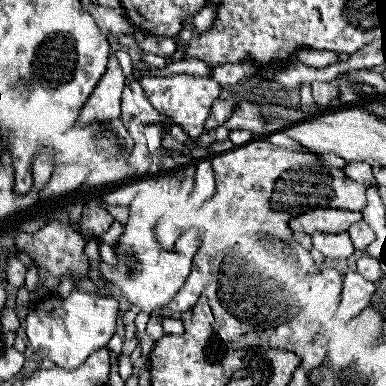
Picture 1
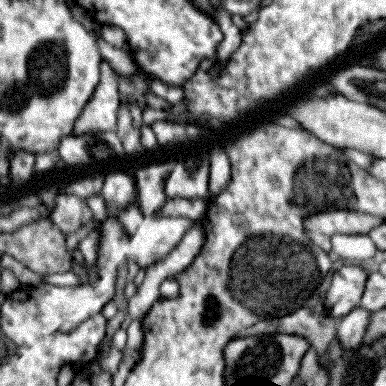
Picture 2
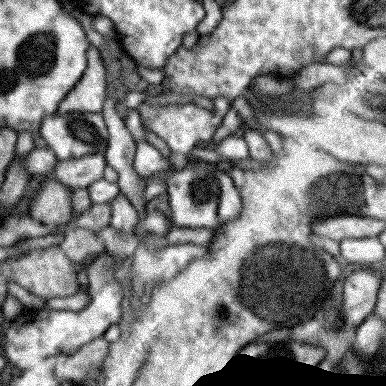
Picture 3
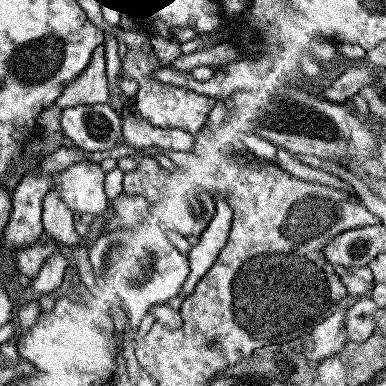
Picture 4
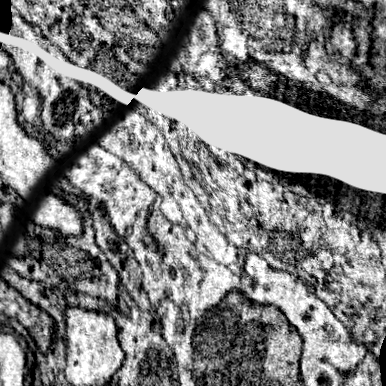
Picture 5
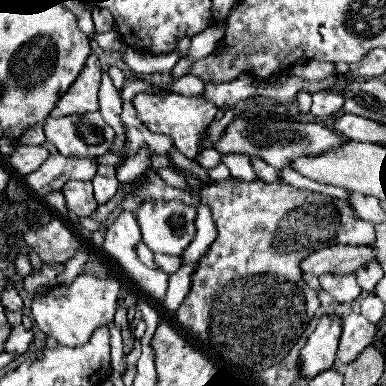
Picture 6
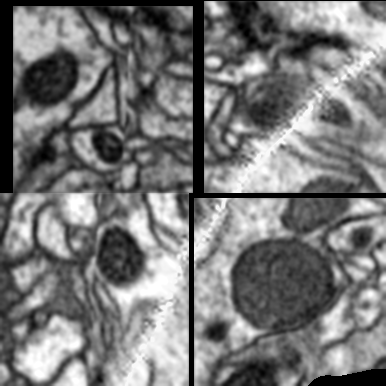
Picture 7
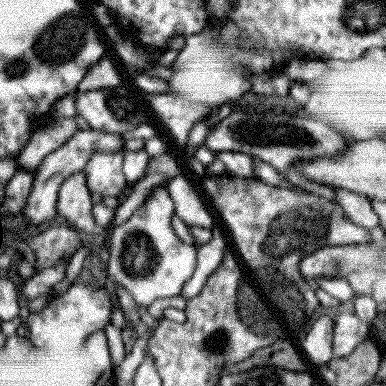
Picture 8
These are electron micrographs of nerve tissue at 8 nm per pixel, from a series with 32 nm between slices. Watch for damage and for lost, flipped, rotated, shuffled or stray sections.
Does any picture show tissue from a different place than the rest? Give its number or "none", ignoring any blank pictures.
5

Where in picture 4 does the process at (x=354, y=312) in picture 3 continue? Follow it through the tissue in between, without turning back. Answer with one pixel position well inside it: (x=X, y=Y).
(x=328, y=337)

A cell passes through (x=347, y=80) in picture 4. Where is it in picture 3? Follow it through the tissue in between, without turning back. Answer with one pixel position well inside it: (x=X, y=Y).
(x=332, y=93)

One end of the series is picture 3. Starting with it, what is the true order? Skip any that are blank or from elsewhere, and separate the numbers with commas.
3, 2, 1, 6, 8, 7, 4

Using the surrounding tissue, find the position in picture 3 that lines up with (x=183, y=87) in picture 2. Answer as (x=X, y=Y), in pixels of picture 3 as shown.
(x=166, y=66)

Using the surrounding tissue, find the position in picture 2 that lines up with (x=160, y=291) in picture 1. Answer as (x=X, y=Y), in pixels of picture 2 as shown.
(x=154, y=254)

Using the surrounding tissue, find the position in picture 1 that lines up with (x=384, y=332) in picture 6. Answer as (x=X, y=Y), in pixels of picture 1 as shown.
(x=381, y=291)

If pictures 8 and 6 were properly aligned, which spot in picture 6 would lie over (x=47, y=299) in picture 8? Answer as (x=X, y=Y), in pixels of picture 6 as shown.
(x=51, y=291)

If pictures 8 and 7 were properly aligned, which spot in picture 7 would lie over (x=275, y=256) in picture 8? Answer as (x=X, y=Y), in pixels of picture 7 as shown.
(x=298, y=229)

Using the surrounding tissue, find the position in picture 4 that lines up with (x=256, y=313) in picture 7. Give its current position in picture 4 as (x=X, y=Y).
(x=253, y=324)

